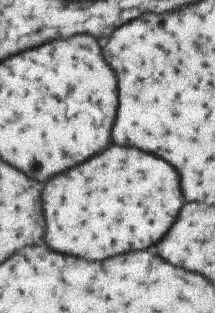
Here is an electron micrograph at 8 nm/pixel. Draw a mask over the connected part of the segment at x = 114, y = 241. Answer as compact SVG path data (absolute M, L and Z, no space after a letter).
M110 146L88 162L62 172L46 182L42 192L42 212L46 218L46 244L64 254L86 260L104 260L116 254L146 250L166 236L184 204L178 172L158 156L128 146Z

